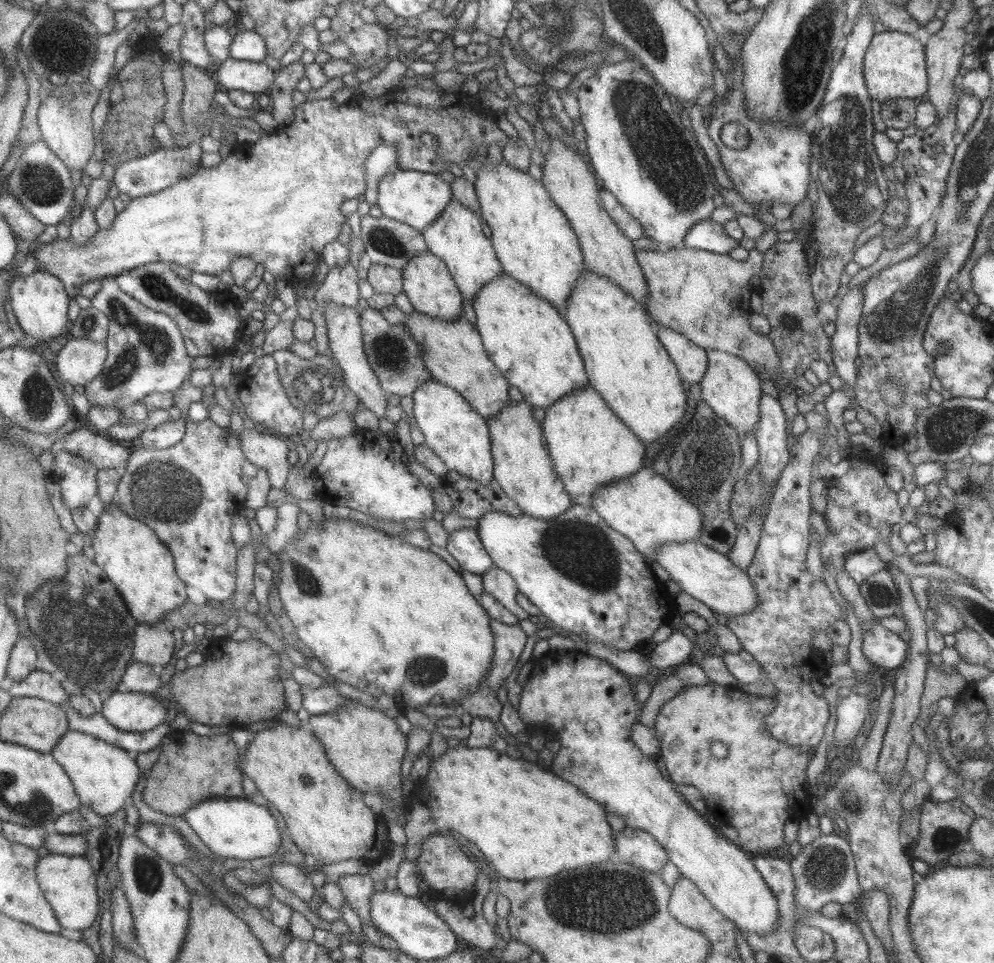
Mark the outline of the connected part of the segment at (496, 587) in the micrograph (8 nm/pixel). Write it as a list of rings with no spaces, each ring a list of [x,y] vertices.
[[[493,565],[481,575],[481,580],[484,592],[493,596],[503,608],[516,616],[519,621],[529,618],[527,612],[517,604],[516,594],[518,590],[510,574]]]

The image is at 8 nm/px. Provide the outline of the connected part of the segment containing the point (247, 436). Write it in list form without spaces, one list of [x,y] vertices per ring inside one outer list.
[[[256,427],[241,430],[240,440],[247,459],[267,470],[271,489],[283,491],[289,469],[294,465],[294,453],[285,438]]]

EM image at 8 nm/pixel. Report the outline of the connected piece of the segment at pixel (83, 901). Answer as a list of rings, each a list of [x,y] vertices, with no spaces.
[[[49,852],[36,866],[37,880],[47,900],[51,902],[59,923],[65,928],[85,930],[99,918],[99,890],[95,870],[83,855],[64,855]]]

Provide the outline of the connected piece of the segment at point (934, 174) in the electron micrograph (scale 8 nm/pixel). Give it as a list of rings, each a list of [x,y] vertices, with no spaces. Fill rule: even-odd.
[[[953,113],[942,116],[939,120],[929,129],[917,129],[914,134],[904,136],[896,143],[895,158],[890,166],[905,189],[908,215],[905,227],[895,235],[893,248],[898,248],[917,233],[920,225],[933,214],[935,206],[939,204],[939,198],[946,193],[946,178],[956,147],[951,140],[953,130],[956,129],[956,120]]]

